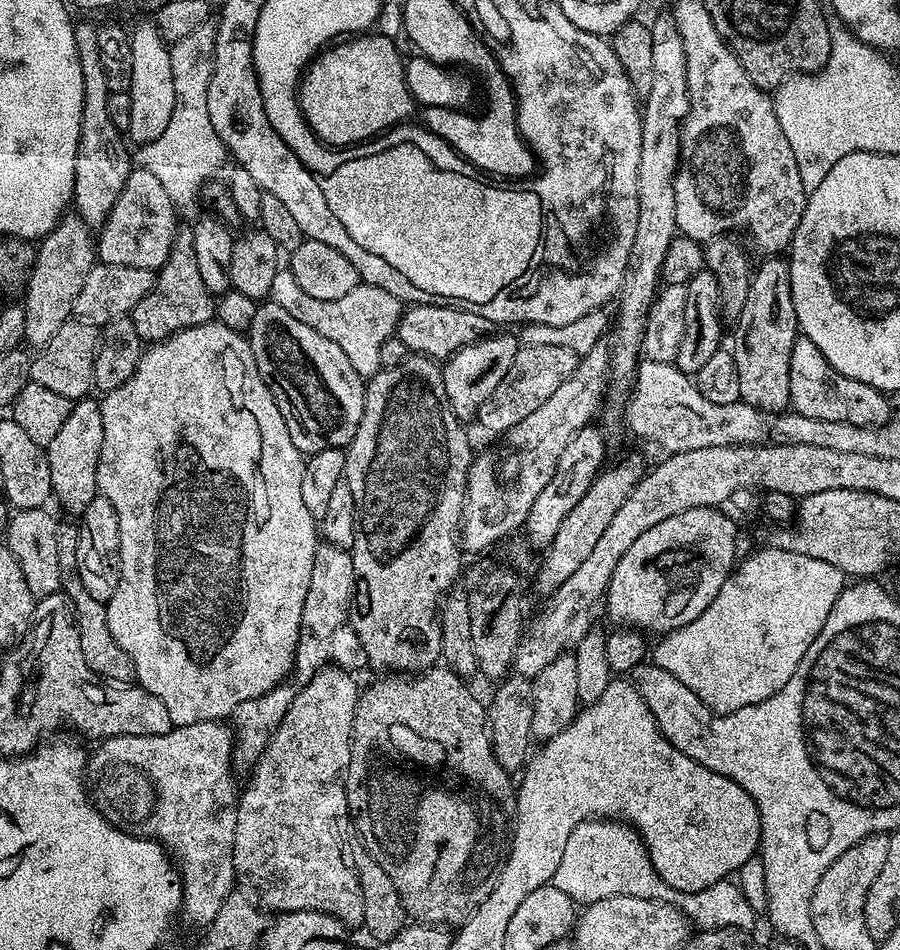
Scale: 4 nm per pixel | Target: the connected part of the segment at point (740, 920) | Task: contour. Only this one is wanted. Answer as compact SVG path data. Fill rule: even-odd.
M593 818L574 826L570 838L566 838L566 846L560 852L560 861L552 872L551 883L559 886L562 894L569 896L577 906L587 906L611 896L663 900L666 904L675 904L697 929L706 932L715 928L752 930L758 920L758 913L750 906L750 902L746 902L739 883L731 879L719 880L717 884L701 892L676 892L670 886L666 886L666 882L662 882L662 878L654 870L644 840L637 834L636 829L631 824L615 818Z

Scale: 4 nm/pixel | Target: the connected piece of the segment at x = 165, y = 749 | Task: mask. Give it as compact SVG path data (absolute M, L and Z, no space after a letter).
M199 720L190 726L181 728L173 727L161 736L111 736L108 740L101 740L95 745L96 753L89 755L86 760L86 787L91 795L92 803L100 813L111 822L115 828L128 832L132 836L144 836L148 840L154 840L157 844L163 844L170 853L173 861L178 865L180 880L184 883L184 903L182 916L185 916L197 930L207 928L208 923L222 910L222 902L237 887L236 871L234 870L234 830L238 822L236 805L238 803L238 784L236 788L237 773L232 767L232 745L234 736L219 720Z

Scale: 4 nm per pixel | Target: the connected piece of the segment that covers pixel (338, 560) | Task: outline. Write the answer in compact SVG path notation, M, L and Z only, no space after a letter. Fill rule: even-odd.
M317 543L314 550L314 570L310 570L310 590L306 590L306 606L302 606L302 626L296 647L296 663L294 676L300 679L301 685L308 684L310 678L322 668L333 667L341 670L357 670L368 664L366 650L362 650L362 642L358 642L358 634L352 625L350 609L354 604L356 579L354 578L354 562L351 551L333 544Z

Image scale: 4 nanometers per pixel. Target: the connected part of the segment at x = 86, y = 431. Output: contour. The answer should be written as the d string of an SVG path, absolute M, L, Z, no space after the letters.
M92 398L77 400L70 410L70 418L62 422L62 430L46 446L50 482L55 503L60 503L68 512L79 514L94 502L97 496L96 475L98 458L102 454L102 414L100 405Z

